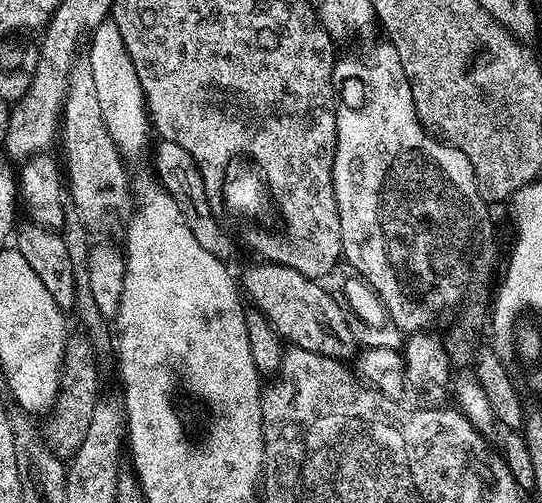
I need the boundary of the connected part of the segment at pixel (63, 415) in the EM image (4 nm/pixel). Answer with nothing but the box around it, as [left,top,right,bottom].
[42,329,102,457]

